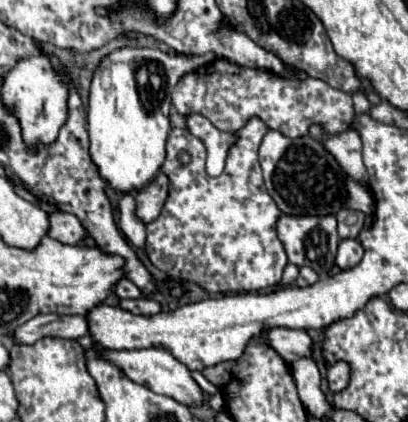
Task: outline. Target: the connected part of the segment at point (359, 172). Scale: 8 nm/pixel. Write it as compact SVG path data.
M311 124L309 136L321 142L333 154L333 158L347 172L347 176L367 186L367 170L361 158L361 138L355 128L347 128L339 134L329 134L321 124Z

